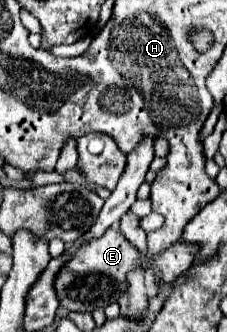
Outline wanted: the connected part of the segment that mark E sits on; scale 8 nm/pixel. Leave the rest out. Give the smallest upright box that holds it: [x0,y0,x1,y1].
[54,226,144,312]

